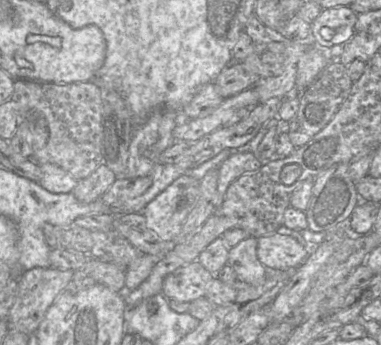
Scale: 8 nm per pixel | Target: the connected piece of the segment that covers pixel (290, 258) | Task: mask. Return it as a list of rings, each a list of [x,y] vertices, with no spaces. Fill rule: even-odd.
[[[274,232],[258,238],[257,256],[265,267],[294,271],[304,263],[312,248],[290,235]]]

